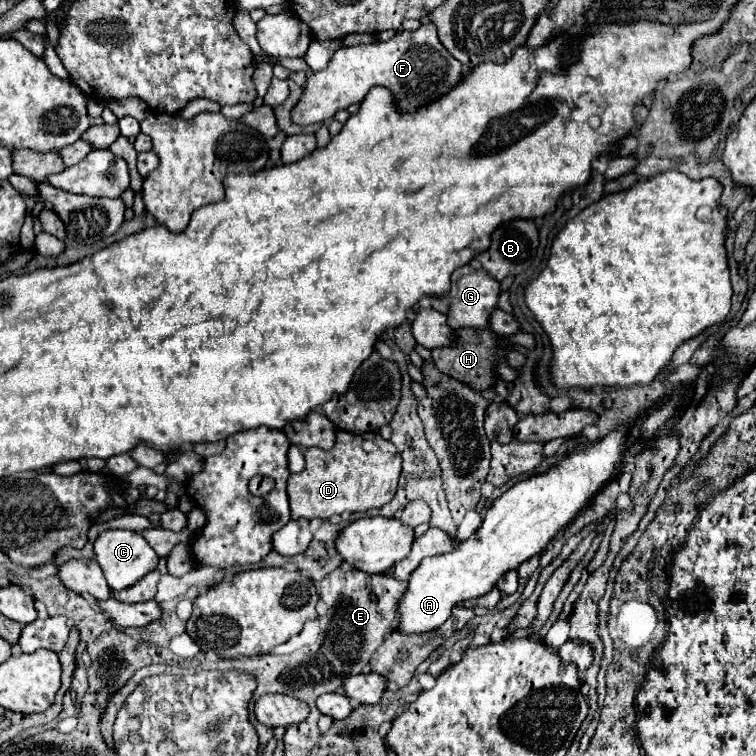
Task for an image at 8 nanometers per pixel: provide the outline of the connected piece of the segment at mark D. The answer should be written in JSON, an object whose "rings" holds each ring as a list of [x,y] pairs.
{"rings":[[[338,429],[332,449],[324,451],[310,447],[304,455],[306,469],[302,473],[292,473],[288,479],[292,519],[328,519],[344,511],[356,513],[380,509],[396,493],[402,461],[396,453],[396,447],[390,441],[382,439],[378,433],[350,433]]]}

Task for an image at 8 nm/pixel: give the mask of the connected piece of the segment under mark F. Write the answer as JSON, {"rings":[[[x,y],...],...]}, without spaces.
{"rings":[[[432,23],[420,25],[416,31],[400,31],[390,41],[376,41],[368,45],[340,47],[326,69],[308,75],[304,91],[298,103],[292,107],[292,123],[312,125],[332,119],[336,111],[348,109],[354,103],[362,103],[366,93],[374,85],[386,87],[394,101],[398,113],[412,113],[424,105],[434,103],[454,89],[462,79],[462,65],[456,61],[440,43],[436,27]]]}

